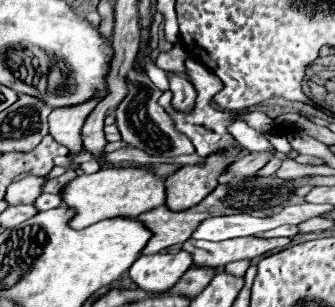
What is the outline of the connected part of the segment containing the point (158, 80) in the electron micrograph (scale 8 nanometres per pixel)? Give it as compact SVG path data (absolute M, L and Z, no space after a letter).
M141 57L138 60L146 67L147 74L154 87L163 92L169 90L167 71L158 68L151 57Z

